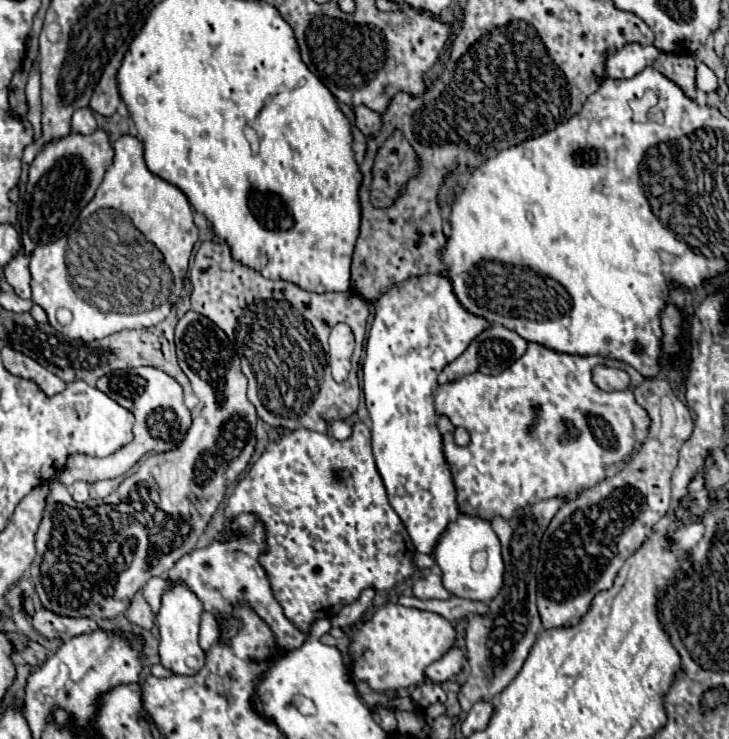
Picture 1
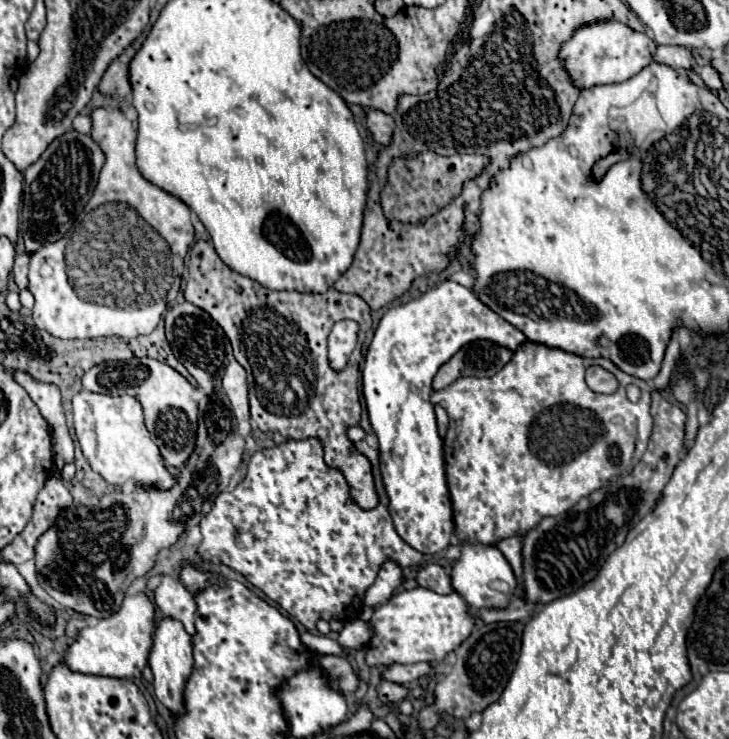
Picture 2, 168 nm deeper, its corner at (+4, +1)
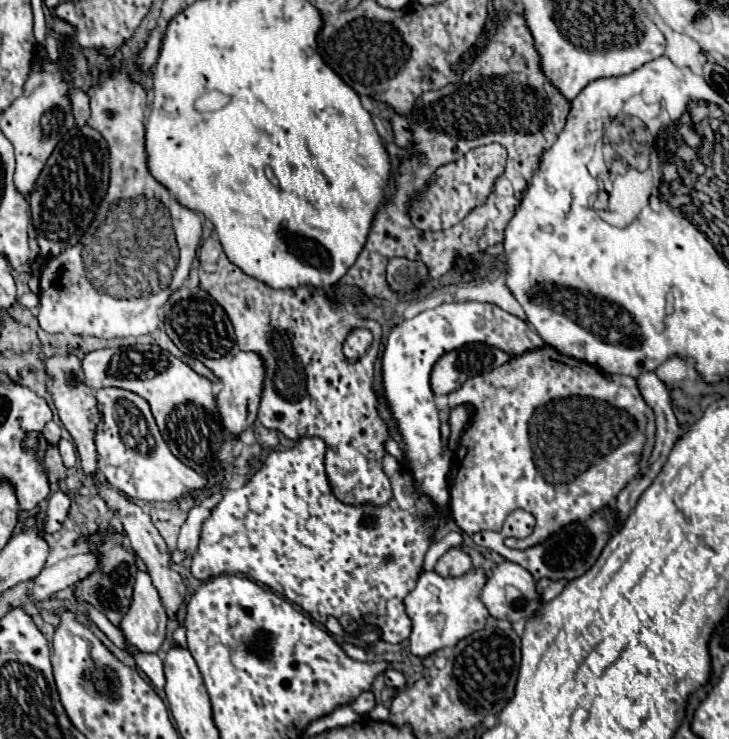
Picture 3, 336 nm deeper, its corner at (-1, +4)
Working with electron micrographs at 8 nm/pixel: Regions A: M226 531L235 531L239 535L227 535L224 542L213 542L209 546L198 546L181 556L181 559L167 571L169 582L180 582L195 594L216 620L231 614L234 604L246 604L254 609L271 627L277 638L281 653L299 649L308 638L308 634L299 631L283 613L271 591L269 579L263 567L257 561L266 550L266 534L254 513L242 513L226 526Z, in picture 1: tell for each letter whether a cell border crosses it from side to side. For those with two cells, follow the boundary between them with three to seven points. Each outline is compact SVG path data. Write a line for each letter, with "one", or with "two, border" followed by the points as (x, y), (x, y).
A: one

